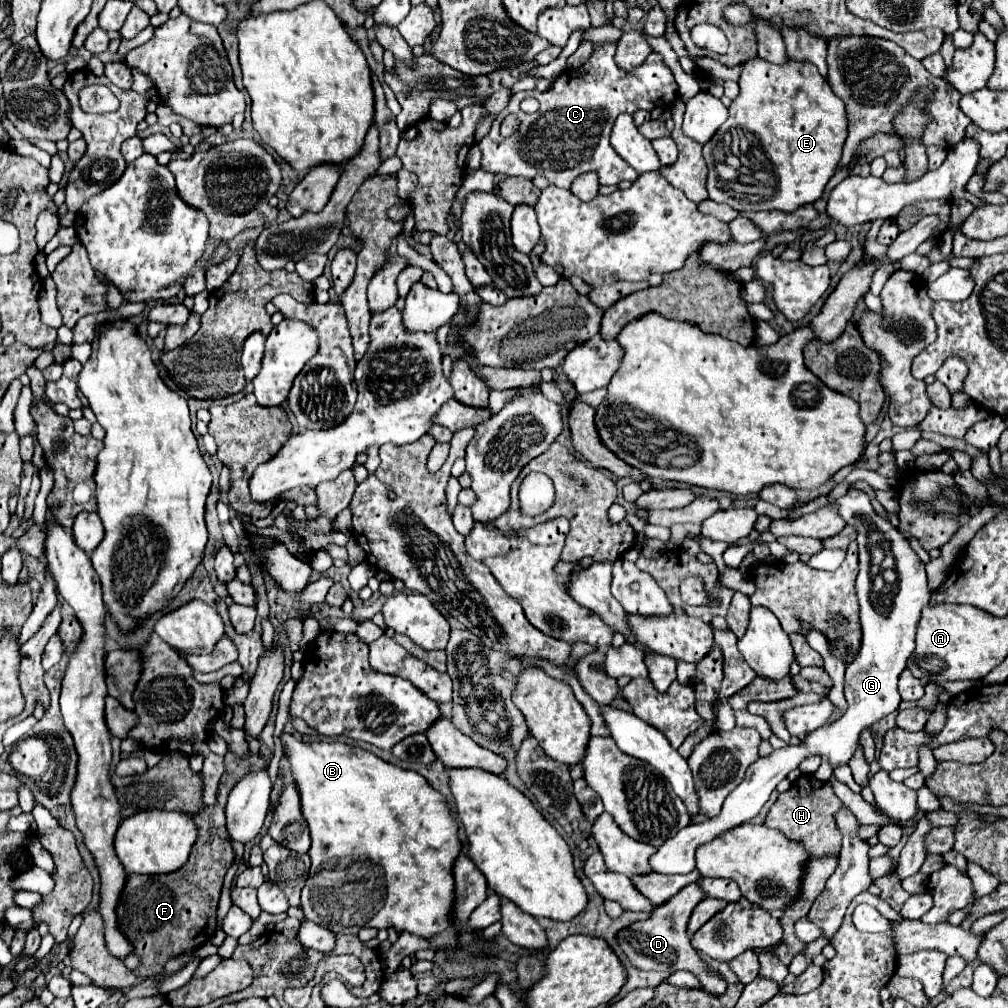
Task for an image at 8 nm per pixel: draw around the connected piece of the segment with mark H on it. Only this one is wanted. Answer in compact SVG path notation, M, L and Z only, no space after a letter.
M800 778L792 788L776 800L766 816L766 826L784 832L790 840L804 842L804 848L812 852L812 858L820 858L824 854L838 854L840 852L840 830L836 828L834 814L842 808L842 802L834 794L828 782L818 784L812 778Z

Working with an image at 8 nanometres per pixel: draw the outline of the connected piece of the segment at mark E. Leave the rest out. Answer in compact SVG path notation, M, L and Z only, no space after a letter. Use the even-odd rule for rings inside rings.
M760 58L748 60L742 64L738 84L740 94L730 104L728 120L718 128L712 140L704 144L710 200L724 202L738 212L780 210L786 214L820 200L840 164L848 134L844 102L836 98L812 64L796 64L796 60L780 66ZM736 128L748 130L758 138L758 164L754 170L744 166L738 166L734 172L728 166L720 170L722 158L714 154L714 150L724 134Z

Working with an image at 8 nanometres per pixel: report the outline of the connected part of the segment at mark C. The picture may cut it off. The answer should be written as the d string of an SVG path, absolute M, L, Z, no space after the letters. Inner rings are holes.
M596 42L588 62L576 70L564 70L552 82L550 90L526 90L510 98L510 104L494 120L490 134L478 144L482 150L482 168L522 178L542 174L560 188L570 188L574 178L584 172L596 172L602 186L616 186L622 180L634 182L638 178L636 170L632 170L610 146L614 120L622 112L632 114L636 110L654 110L656 106L668 108L676 100L676 94L678 84L674 74L658 52L652 51L644 64L626 72L614 62L614 44ZM526 96L534 96L540 102L540 110L536 114L524 114L520 110L520 102ZM508 114L516 114L522 124L514 136L502 138L500 122Z

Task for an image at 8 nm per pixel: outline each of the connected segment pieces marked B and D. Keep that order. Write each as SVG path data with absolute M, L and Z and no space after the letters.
M282 734L282 744L288 754L292 776L300 788L302 814L308 820L312 836L308 852L312 866L302 888L302 910L306 920L336 934L358 934L360 928L394 928L398 934L410 932L426 940L452 928L452 906L456 898L452 866L462 844L446 796L436 792L418 772L388 764L358 746L338 741L306 743L290 734Z
M696 882L688 884L672 900L668 900L668 904L662 904L660 908L654 908L654 912L648 920L636 922L630 928L622 930L618 934L618 942L620 942L620 948L624 950L624 954L628 956L628 960L636 968L640 968L640 970L664 970L664 972L690 970L698 976L698 980L700 980L700 984L706 992L720 996L720 994L724 994L724 990L728 986L726 980L718 972L714 972L706 962L700 960L698 952L692 948L690 938L686 934L690 914L696 908L696 904L704 898L706 898L706 892Z

